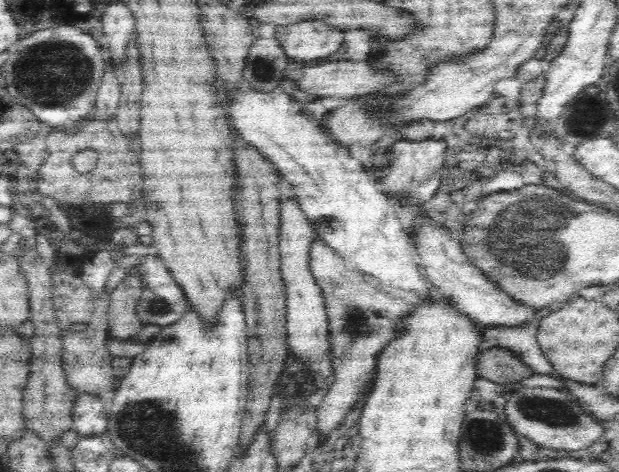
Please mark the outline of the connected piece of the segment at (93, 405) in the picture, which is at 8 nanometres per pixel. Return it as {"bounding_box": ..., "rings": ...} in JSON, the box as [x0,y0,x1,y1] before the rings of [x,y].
{"bounding_box":[72,395,108,437],"rings":[[[78,395],[72,413],[72,428],[81,437],[96,437],[107,431],[108,415],[104,403],[96,395]]]}

